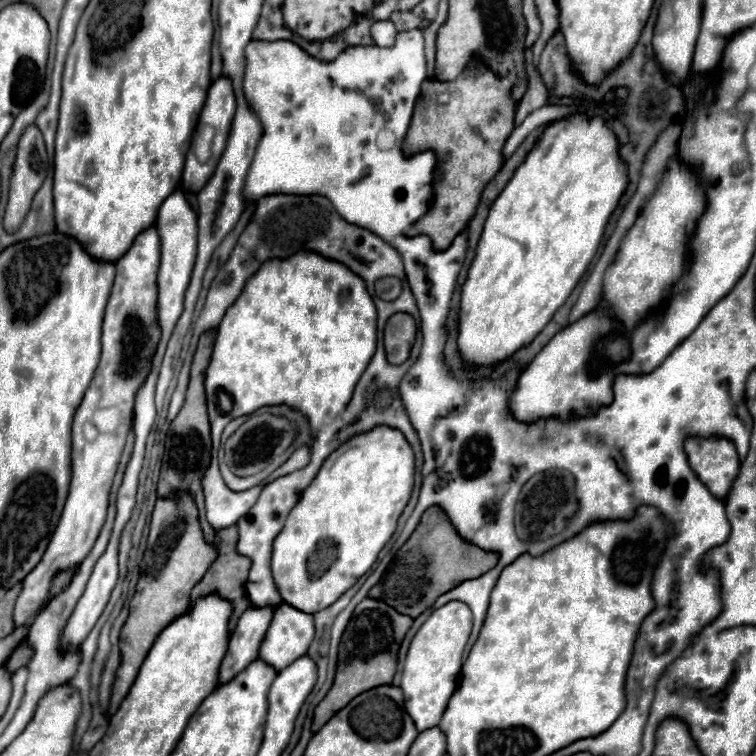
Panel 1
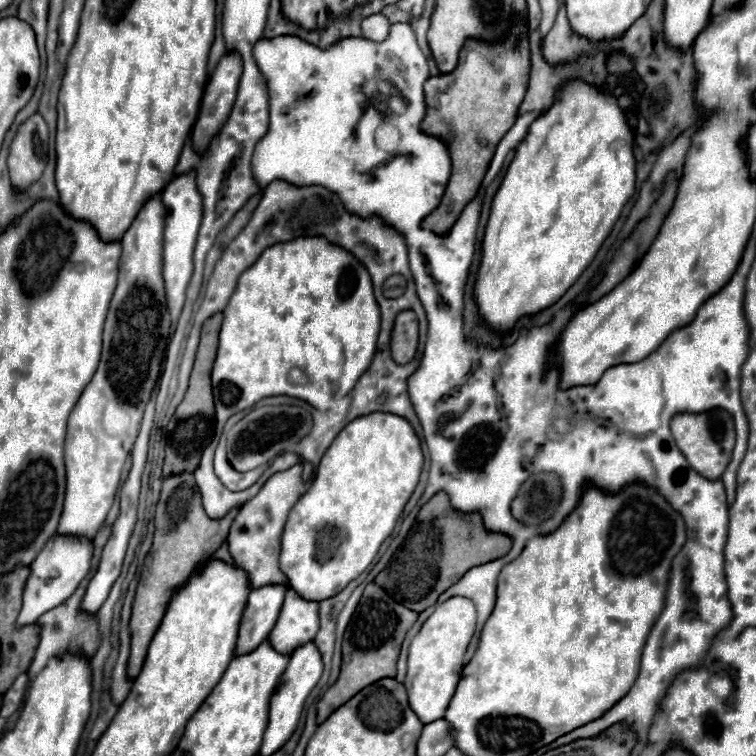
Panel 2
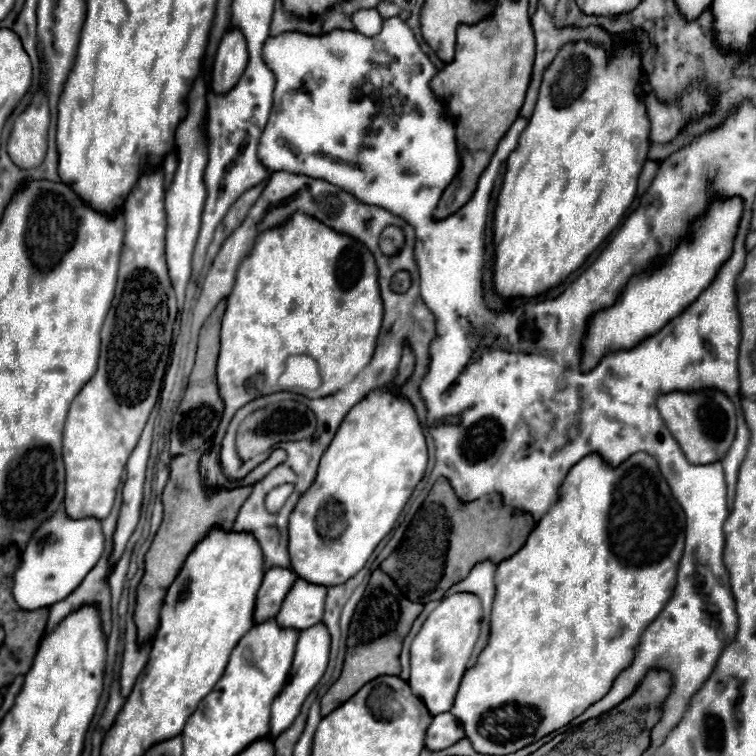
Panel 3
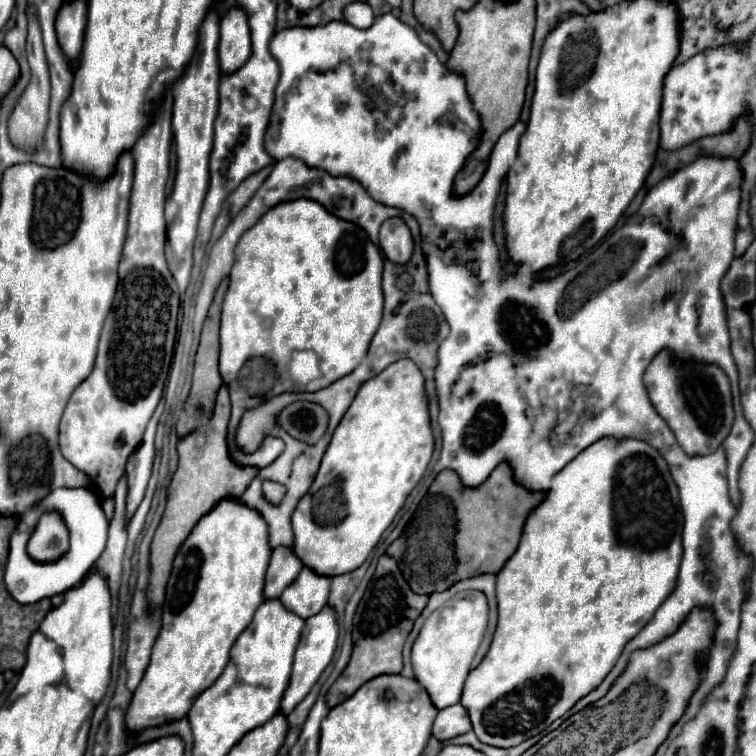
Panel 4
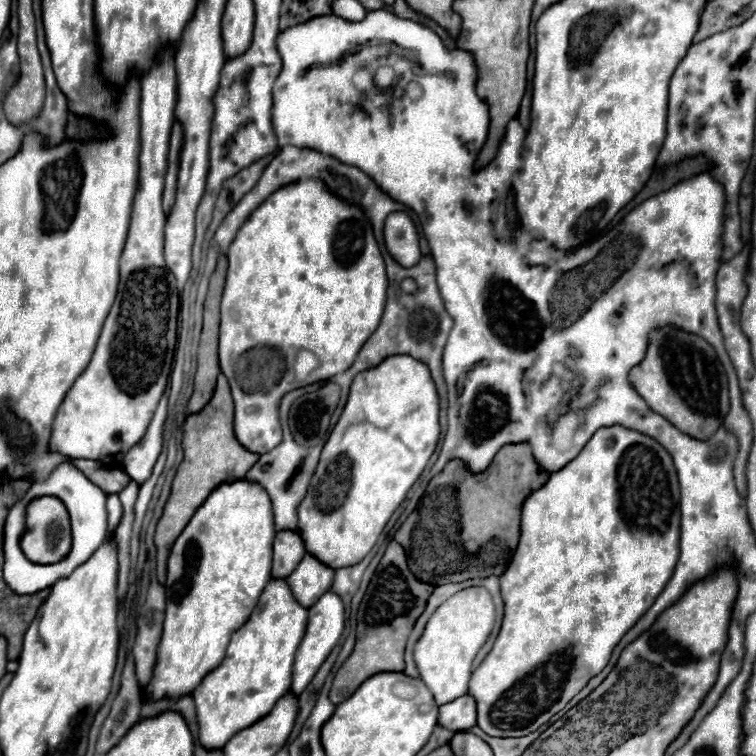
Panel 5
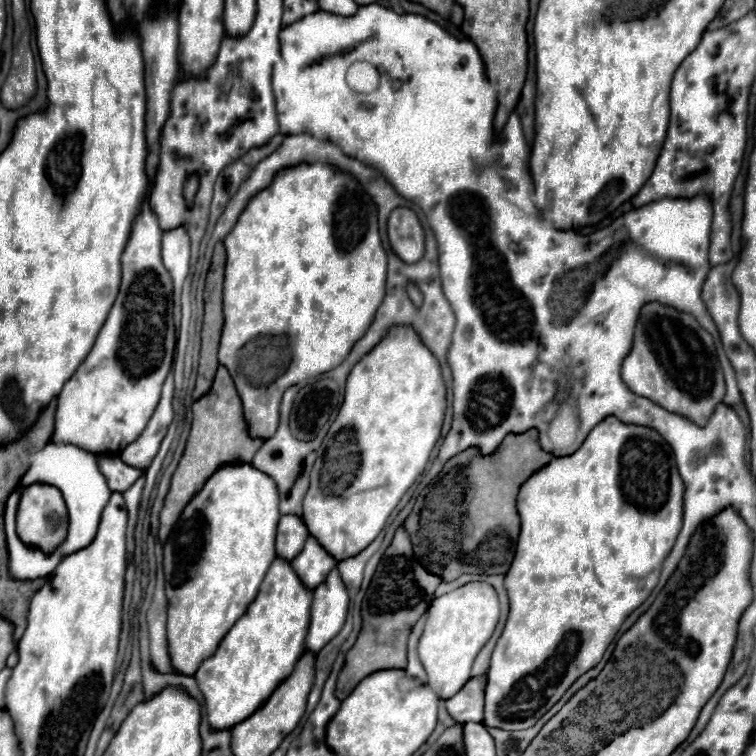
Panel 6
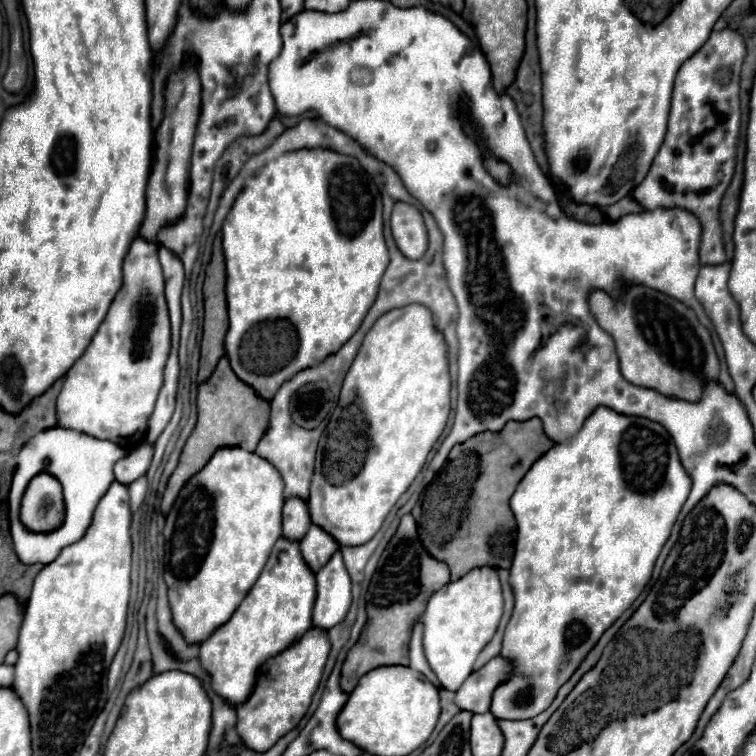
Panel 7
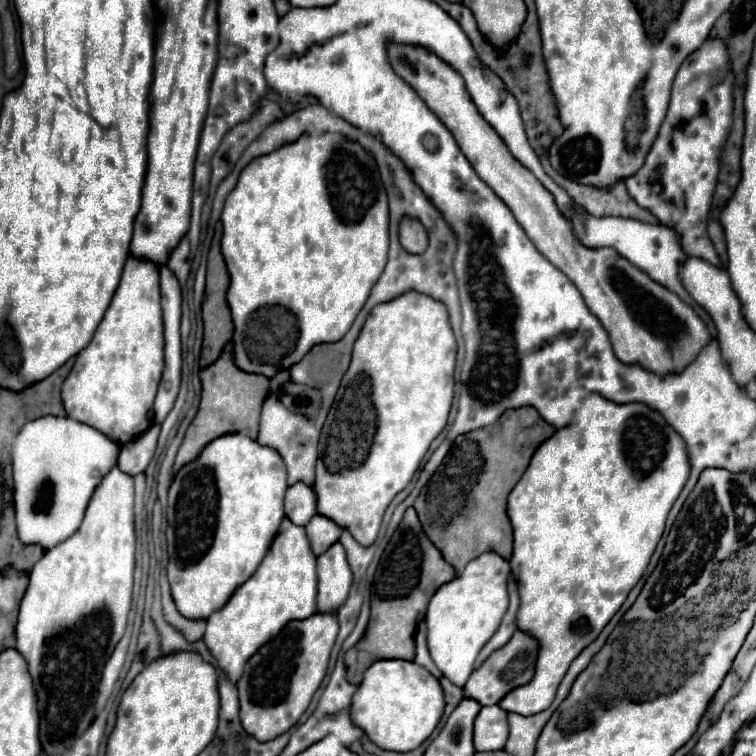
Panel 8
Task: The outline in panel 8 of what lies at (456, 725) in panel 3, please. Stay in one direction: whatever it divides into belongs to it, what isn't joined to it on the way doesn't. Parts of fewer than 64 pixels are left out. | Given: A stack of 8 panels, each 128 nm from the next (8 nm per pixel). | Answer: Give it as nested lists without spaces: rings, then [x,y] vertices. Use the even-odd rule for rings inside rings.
[[[516,630],[506,646],[492,652],[490,658],[478,670],[472,672],[472,676],[468,678],[468,682],[464,686],[464,696],[478,700],[482,706],[498,704],[508,692],[512,692],[518,686],[528,684],[534,678],[536,658],[538,658],[538,640],[534,636],[530,636],[528,632]]]

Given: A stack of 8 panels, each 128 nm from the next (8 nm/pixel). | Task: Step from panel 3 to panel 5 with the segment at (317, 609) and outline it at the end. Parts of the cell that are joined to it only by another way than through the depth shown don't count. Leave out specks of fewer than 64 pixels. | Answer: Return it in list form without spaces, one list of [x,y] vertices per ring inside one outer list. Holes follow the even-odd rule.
[[[306,554],[302,562],[296,566],[296,570],[290,574],[290,584],[294,584],[294,592],[298,592],[298,600],[306,604],[314,604],[322,592],[326,592],[332,586],[334,570],[322,564],[318,558]]]

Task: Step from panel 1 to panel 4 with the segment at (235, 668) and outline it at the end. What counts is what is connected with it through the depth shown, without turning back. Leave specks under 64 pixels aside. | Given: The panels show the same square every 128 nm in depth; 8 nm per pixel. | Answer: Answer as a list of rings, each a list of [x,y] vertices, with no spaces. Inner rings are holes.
[[[278,546],[272,550],[272,558],[266,572],[266,584],[264,584],[264,598],[266,596],[280,596],[286,586],[300,574],[302,560],[294,554],[292,548]]]

